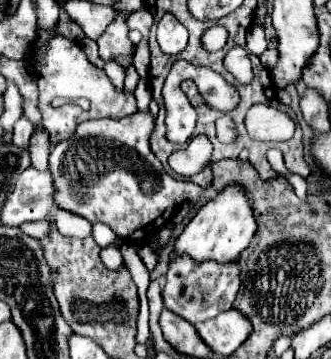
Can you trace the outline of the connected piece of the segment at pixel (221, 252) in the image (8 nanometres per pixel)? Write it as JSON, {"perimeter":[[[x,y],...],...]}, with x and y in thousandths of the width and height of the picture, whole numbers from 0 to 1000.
{"perimeter":[[[686,518],[680,535],[668,535],[656,552],[631,557],[589,607],[559,630],[559,641],[529,669],[529,708],[565,708],[589,730],[650,724],[668,735],[710,730],[734,691],[758,674],[758,657],[770,652],[770,602],[758,591],[758,574],[746,568],[746,546],[722,518]]]}

